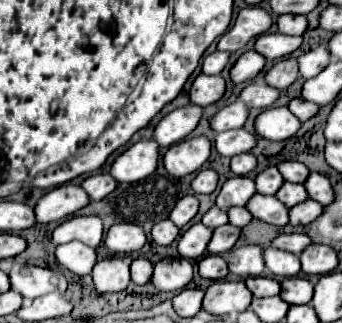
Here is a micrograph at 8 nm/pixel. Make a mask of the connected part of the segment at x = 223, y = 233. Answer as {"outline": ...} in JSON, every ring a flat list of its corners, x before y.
{"outline":[[232,224,218,226,212,232,212,238,210,238,210,244,208,244,206,252,208,254,224,254,224,252,228,252,234,246,238,236,240,236,240,228,232,226]]}

